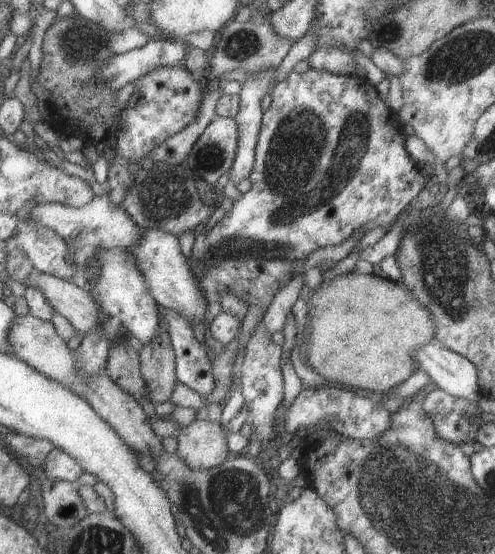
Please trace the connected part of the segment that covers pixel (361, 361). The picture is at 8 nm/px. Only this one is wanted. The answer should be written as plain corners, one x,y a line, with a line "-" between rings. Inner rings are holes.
352,270
349,273
343,275
336,275
334,279
321,283
320,287
315,291
312,291
307,299
307,312
310,315
308,319
308,327
310,327
310,333
308,333
308,343
306,343
306,353
304,353
304,361
309,368
316,371
320,377
323,377
328,383
333,385
341,384
341,387
350,388
357,392
365,393
366,391
374,391
374,393
388,393
392,389
395,389
398,385
402,384
412,375
418,367
418,363
414,363
414,359
410,357
410,353
420,347
420,345
426,345
430,341
434,340
434,323
430,319
430,313
416,301
416,297
410,293
410,289
406,289
402,283
396,281
390,281
382,277
376,277
376,275
363,275
359,271

